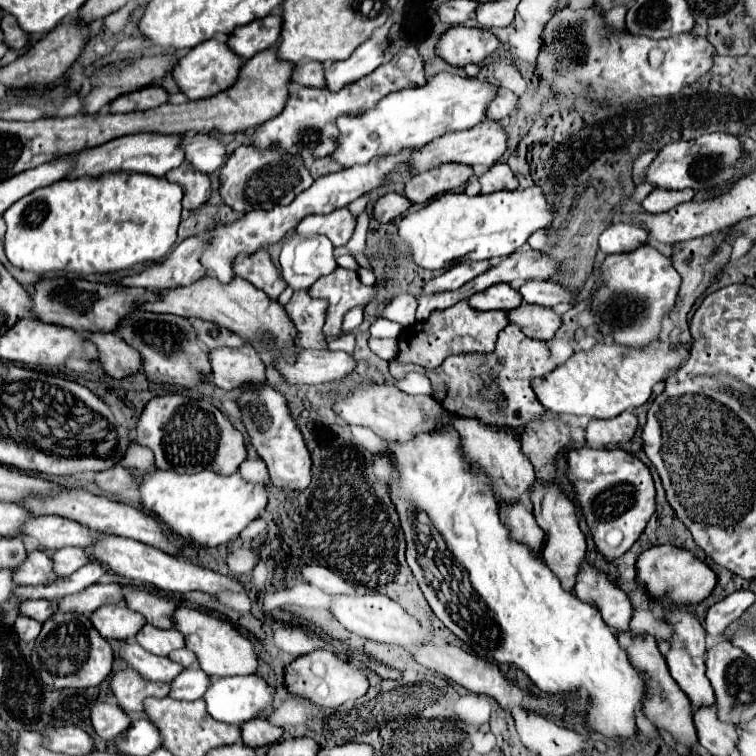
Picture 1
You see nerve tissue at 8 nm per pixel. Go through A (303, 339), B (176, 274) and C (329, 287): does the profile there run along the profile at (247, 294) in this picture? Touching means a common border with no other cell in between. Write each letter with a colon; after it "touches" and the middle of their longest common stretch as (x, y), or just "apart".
A: touches (292, 325)
B: touches (182, 285)
C: apart

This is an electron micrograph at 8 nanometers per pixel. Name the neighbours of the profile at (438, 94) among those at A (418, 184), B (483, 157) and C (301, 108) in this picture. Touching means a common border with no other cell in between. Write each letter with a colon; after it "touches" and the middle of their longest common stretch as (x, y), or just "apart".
A: apart
B: touches (450, 132)
C: touches (370, 109)

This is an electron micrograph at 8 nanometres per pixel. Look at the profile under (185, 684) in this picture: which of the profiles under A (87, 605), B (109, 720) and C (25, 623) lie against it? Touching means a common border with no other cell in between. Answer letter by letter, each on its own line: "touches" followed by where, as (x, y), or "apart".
A: apart
B: apart
C: apart

